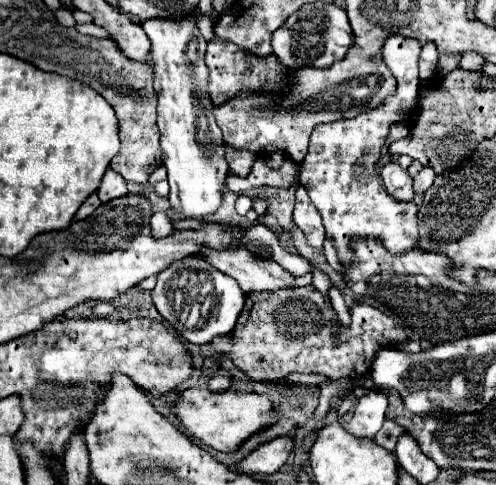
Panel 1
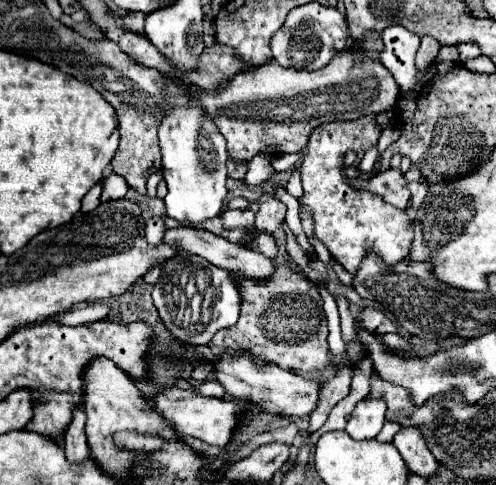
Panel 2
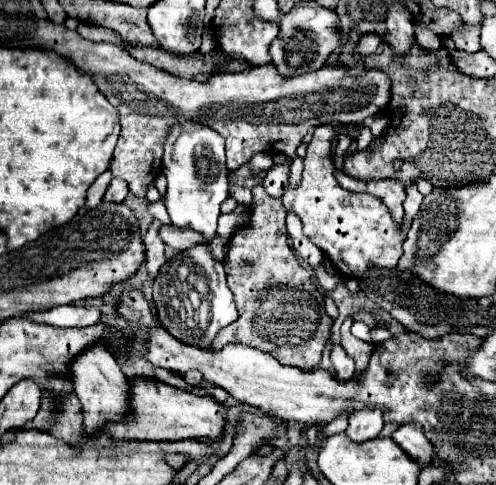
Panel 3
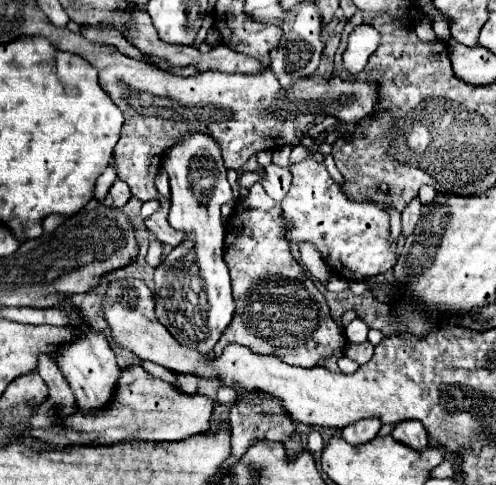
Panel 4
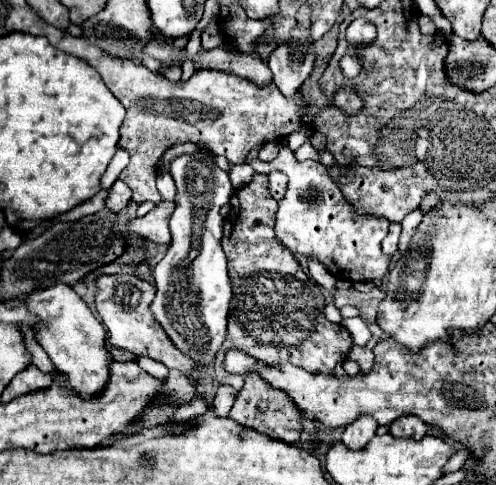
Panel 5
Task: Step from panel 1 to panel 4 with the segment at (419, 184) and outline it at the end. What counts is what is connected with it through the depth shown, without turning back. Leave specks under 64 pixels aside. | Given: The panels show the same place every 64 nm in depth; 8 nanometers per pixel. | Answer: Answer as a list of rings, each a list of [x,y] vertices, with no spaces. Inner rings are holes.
[[[414,200],[414,202],[402,212],[402,236],[404,236],[404,238],[410,234],[410,230],[416,226],[418,220],[420,220],[420,200]]]

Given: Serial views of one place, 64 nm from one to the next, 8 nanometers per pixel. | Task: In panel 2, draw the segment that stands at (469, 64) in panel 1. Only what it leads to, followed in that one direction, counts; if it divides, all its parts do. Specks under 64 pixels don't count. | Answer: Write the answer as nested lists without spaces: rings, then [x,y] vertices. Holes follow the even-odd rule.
[[[462,42],[462,44],[458,44],[456,48],[458,48],[458,52],[460,52],[460,60],[462,60],[462,62],[464,62],[466,58],[472,58],[472,56],[478,56],[478,54],[480,54],[480,48],[478,48],[474,42],[470,42],[470,44]]]

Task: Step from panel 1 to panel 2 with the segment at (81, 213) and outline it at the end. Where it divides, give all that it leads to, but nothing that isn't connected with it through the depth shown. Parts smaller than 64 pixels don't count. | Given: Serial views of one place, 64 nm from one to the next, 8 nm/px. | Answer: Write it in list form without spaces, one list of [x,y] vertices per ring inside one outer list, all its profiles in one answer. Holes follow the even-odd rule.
[[[102,180],[90,188],[90,192],[82,200],[82,212],[90,212],[100,204],[100,194],[102,194]]]

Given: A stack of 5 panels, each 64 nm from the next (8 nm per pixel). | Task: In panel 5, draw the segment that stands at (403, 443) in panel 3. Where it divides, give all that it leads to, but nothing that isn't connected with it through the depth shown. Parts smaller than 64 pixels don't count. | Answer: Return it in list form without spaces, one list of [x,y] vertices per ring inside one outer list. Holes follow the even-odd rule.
[[[402,416],[390,424],[390,434],[392,436],[410,436],[420,440],[422,436],[428,434],[428,426],[418,418],[418,416]]]

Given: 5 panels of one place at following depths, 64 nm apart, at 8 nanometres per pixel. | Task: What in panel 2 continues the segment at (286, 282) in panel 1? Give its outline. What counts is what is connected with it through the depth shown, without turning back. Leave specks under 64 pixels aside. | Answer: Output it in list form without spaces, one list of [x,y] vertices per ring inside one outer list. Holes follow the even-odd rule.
[[[190,226],[172,228],[172,230],[166,230],[166,232],[164,232],[164,242],[178,246],[178,248],[184,250],[186,254],[198,254],[198,256],[206,258],[208,262],[216,264],[218,268],[224,268],[224,270],[228,270],[228,272],[234,272],[234,274],[238,274],[238,276],[242,276],[242,278],[244,278],[244,276],[246,276],[246,278],[252,278],[252,276],[254,276],[256,280],[260,280],[260,278],[272,276],[272,272],[274,272],[272,262],[270,262],[266,256],[256,254],[256,252],[252,252],[252,250],[246,250],[246,248],[242,248],[242,246],[238,246],[238,244],[232,244],[232,242],[228,242],[226,238],[222,238],[222,236],[218,236],[218,234],[212,234],[212,232],[208,232],[208,230],[196,230],[196,228],[190,228]]]

